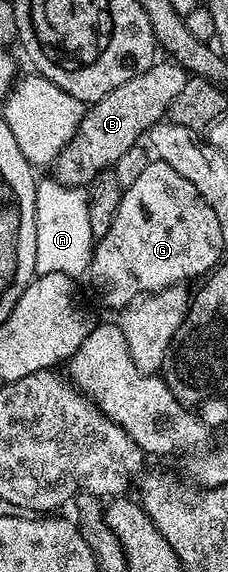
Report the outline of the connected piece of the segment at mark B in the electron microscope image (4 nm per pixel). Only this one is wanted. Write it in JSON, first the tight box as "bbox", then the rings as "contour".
{"bbox":[52,59,188,187],"contour":[[[162,59],[150,65],[148,71],[136,75],[136,79],[120,83],[116,91],[108,91],[104,99],[93,102],[83,115],[82,122],[76,127],[71,141],[55,158],[52,164],[53,180],[62,185],[86,187],[101,172],[113,170],[116,166],[114,164],[137,141],[143,140],[147,130],[159,124],[169,114],[172,99],[180,95],[186,80],[188,74],[181,65],[176,65],[169,59]]]}

